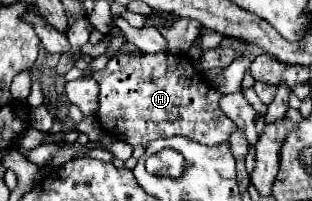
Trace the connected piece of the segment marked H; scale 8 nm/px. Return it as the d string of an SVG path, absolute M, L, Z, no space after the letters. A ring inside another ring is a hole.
M169 52L115 56L93 78L99 84L99 108L95 116L101 128L131 146L147 146L151 140L171 136L185 136L207 146L223 144L237 130L219 108L223 94L209 86L187 56Z

